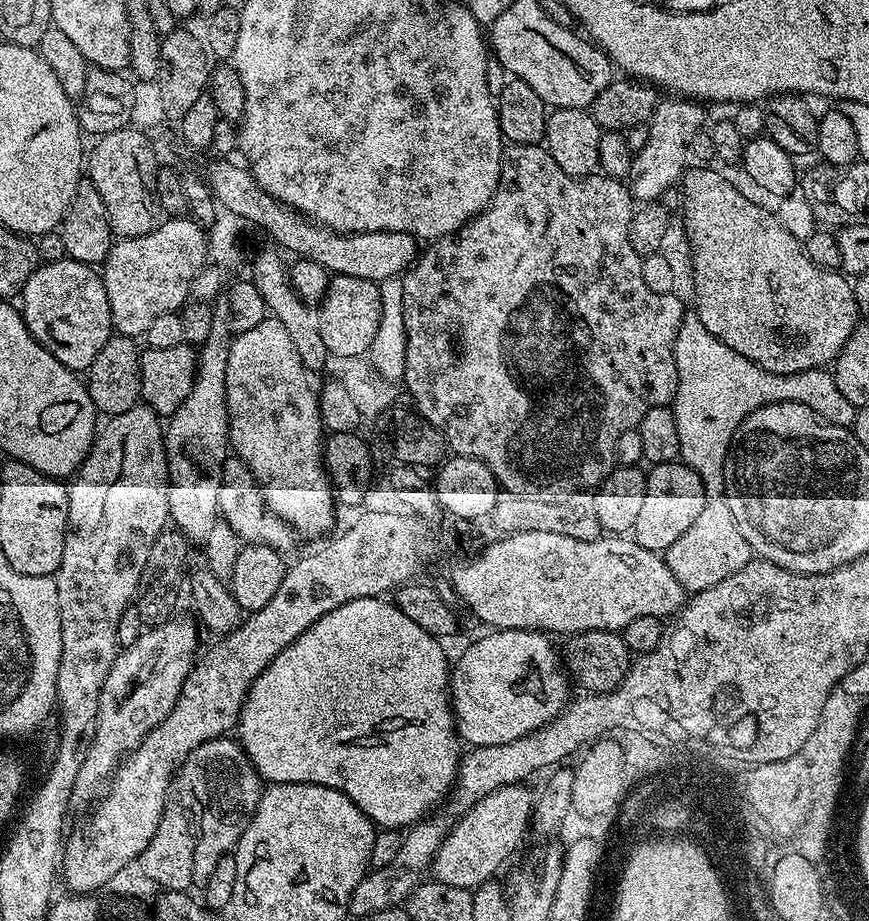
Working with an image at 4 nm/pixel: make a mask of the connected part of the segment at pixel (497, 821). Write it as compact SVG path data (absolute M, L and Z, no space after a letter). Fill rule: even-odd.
M515 784L506 785L486 794L457 819L442 842L430 869L435 883L475 890L493 879L497 875L495 872L507 862L508 856L514 855L516 847L525 843L522 838L527 823L525 817L533 809L534 792L531 788L522 792Z

